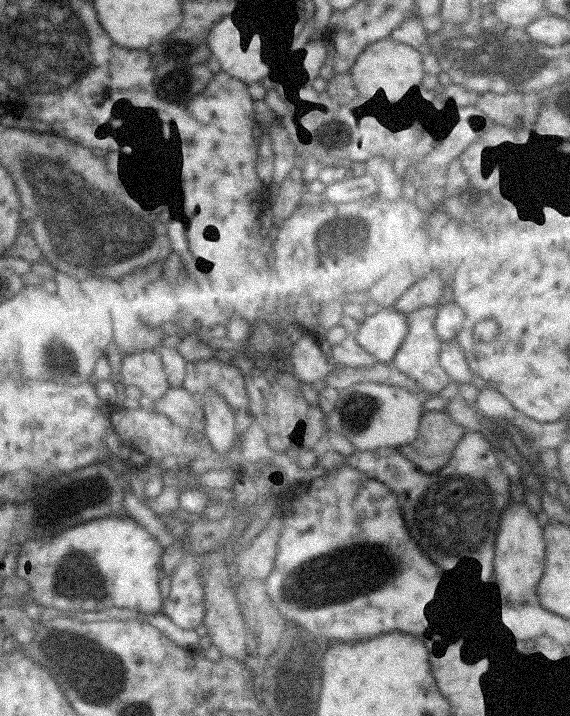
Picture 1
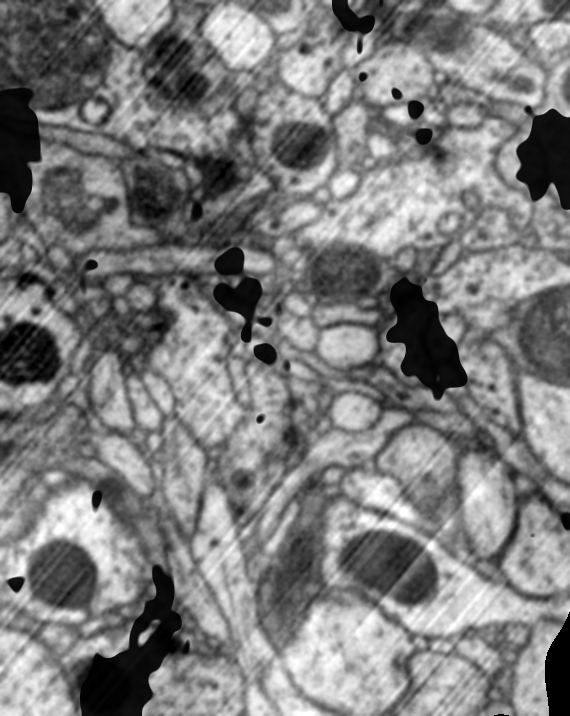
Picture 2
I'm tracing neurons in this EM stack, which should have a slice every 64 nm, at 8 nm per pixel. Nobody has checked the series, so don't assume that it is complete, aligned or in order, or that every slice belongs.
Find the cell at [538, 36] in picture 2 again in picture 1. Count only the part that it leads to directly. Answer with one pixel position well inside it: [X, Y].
[547, 30]

